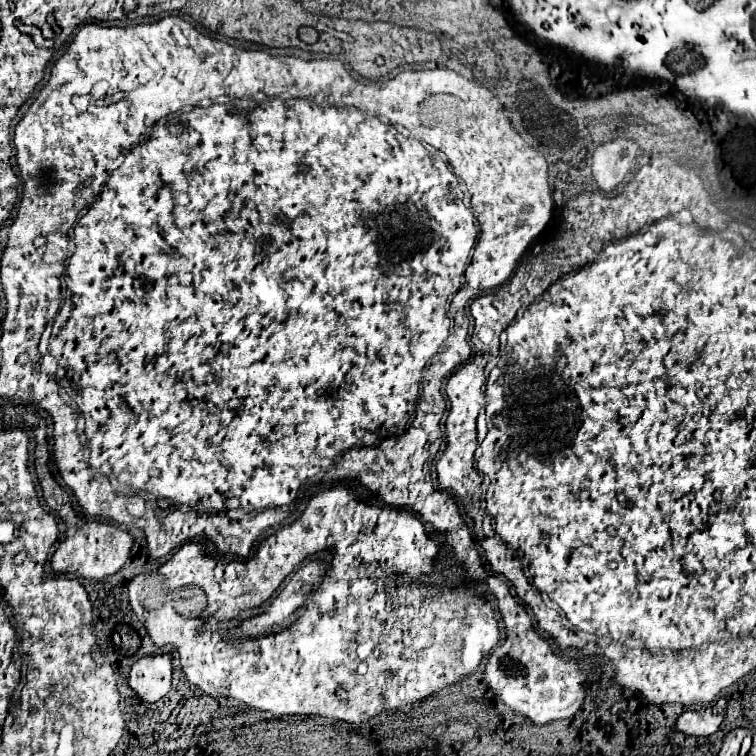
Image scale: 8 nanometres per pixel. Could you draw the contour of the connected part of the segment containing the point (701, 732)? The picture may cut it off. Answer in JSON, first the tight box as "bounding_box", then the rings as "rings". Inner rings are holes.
{"bounding_box":[675,698,727,736],"rings":[[[719,698],[713,706],[705,710],[685,710],[679,716],[675,728],[689,736],[711,736],[713,732],[719,730],[725,718],[725,708],[727,708],[727,700]]]}

